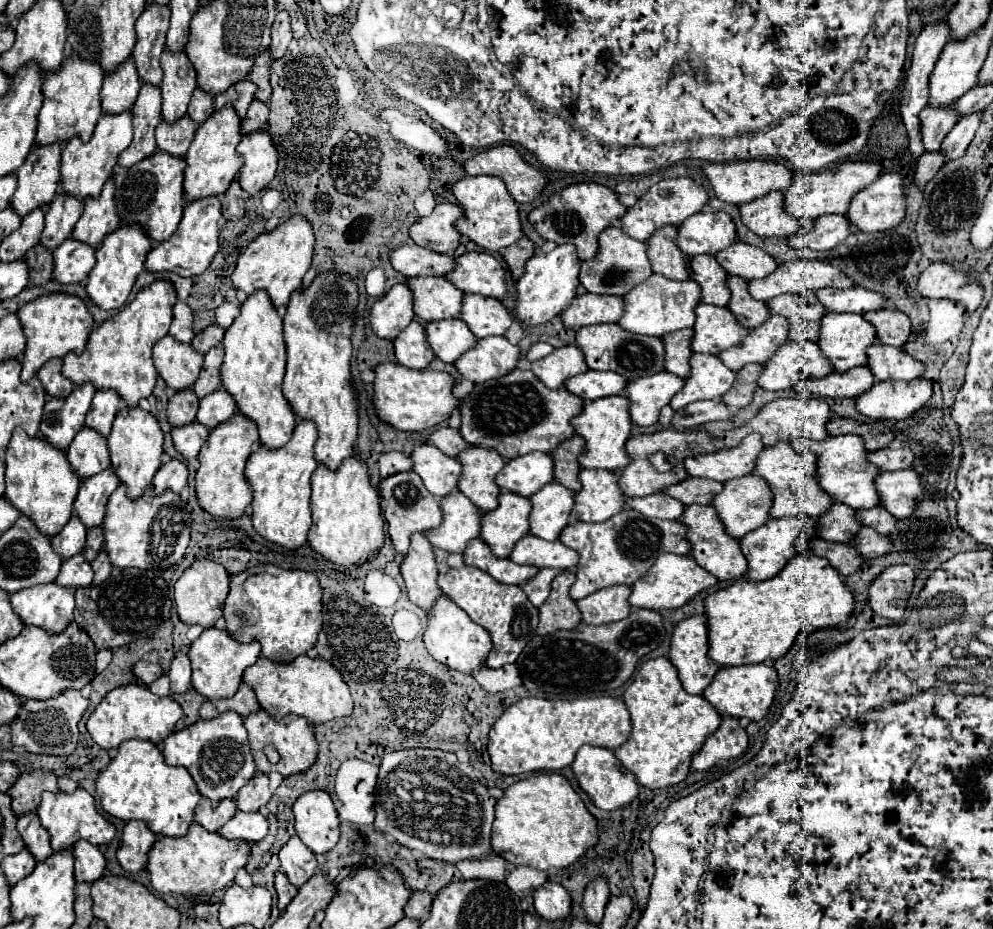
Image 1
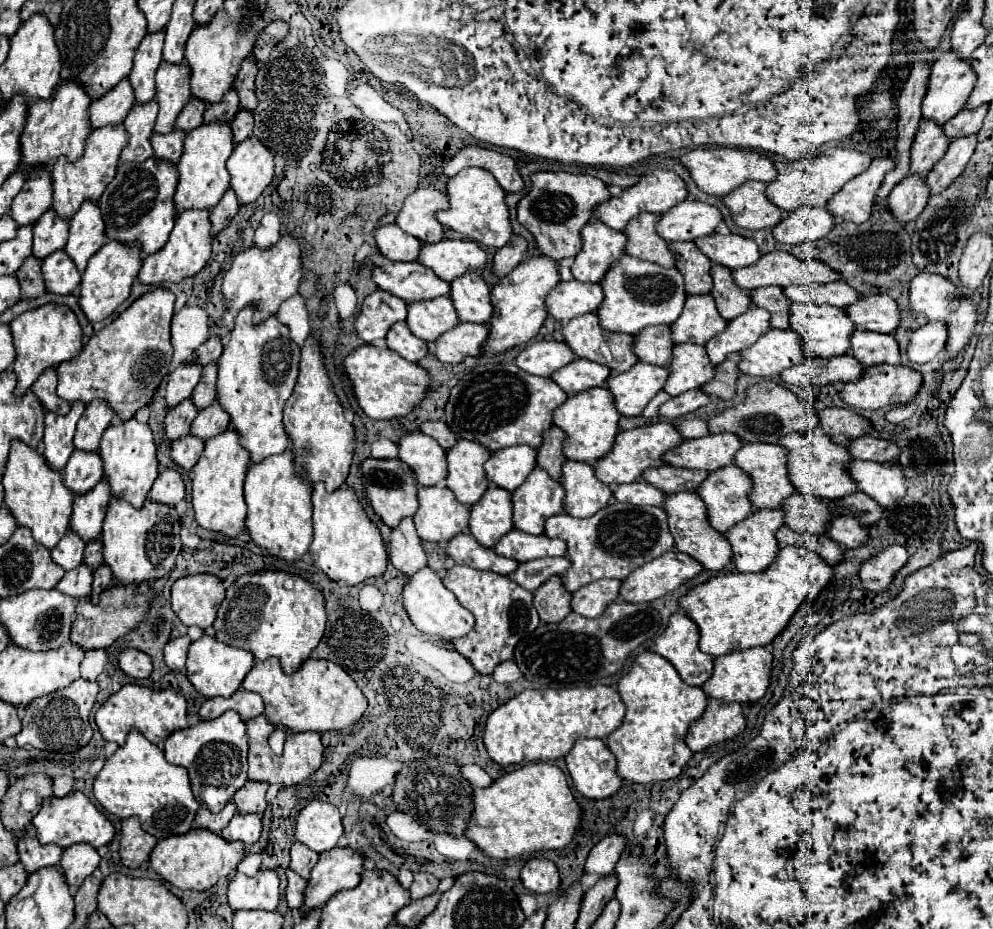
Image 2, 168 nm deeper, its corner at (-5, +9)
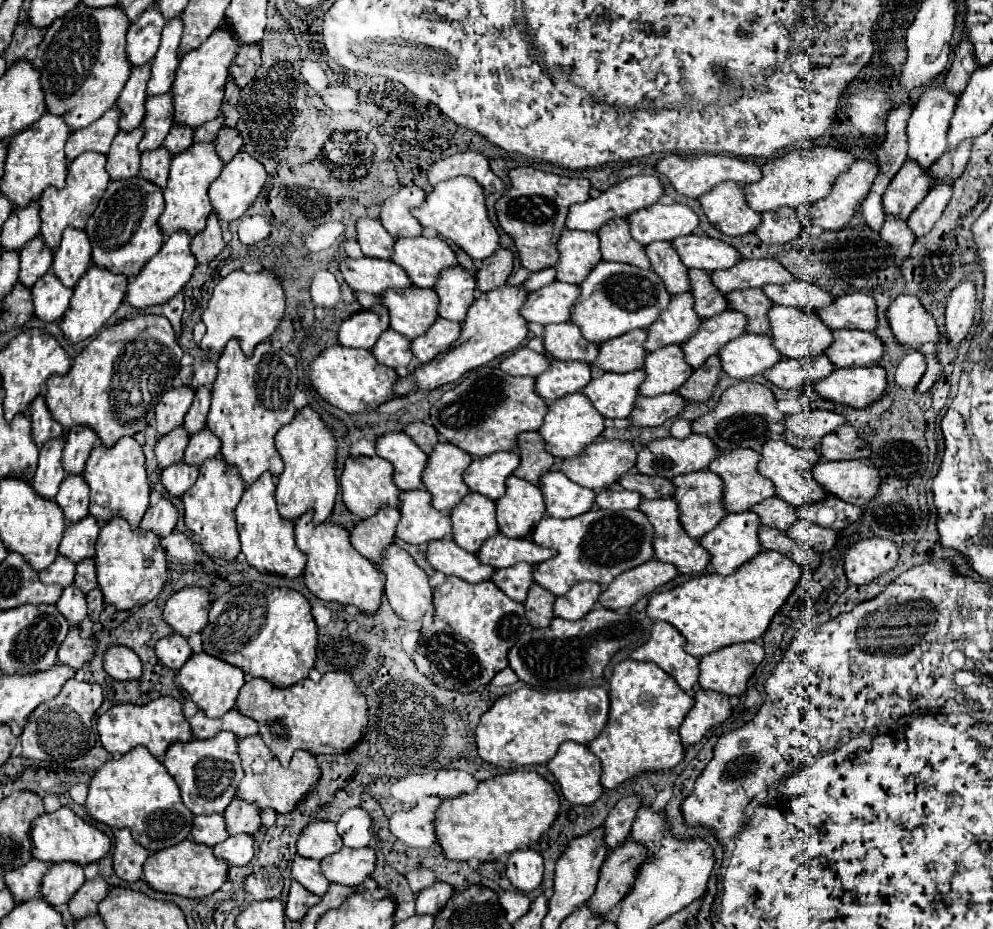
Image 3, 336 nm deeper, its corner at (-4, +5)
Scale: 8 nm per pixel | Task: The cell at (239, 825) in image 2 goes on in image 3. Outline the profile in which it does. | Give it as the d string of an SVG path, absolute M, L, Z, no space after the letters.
M246 834L238 838L228 838L222 844L214 846L214 856L226 860L230 866L246 866L254 856L254 838L246 838Z

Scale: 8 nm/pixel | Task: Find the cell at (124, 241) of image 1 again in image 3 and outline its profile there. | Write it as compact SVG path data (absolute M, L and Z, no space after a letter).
M90 266L90 270L78 280L78 286L74 286L70 306L60 322L60 330L70 346L94 336L106 324L106 320L122 304L124 294L126 294L126 284L128 280L122 278L120 274L110 274L108 270L94 270L94 266Z

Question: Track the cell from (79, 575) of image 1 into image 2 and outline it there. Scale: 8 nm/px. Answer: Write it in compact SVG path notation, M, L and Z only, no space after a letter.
M79 564L75 570L65 572L61 582L57 584L57 590L73 598L81 598L91 594L91 582L93 582L93 570L87 564Z

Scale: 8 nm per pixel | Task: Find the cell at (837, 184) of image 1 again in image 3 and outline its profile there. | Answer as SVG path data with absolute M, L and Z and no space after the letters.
M814 146L812 150L806 152L792 150L784 156L778 156L762 164L760 166L762 178L758 182L742 186L746 204L756 212L766 212L778 206L798 208L800 204L824 198L826 194L830 194L830 186L834 184L834 178L842 174L842 170L846 170L846 166L850 166L850 162L854 160L856 158L850 152L842 148L830 148L830 146Z

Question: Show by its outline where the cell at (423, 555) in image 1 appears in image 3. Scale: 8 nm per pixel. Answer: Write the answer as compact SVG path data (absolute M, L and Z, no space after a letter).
M380 506L380 510L364 520L358 520L350 530L350 544L370 562L380 562L386 546L394 542L394 526L398 524L398 510L394 506Z

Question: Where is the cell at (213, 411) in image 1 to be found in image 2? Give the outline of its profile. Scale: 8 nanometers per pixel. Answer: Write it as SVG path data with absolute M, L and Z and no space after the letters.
M215 400L213 406L207 406L203 410L199 410L197 418L193 420L191 424L191 434L207 440L207 438L213 438L217 434L221 434L223 430L227 430L231 418L229 414L223 410L223 406Z

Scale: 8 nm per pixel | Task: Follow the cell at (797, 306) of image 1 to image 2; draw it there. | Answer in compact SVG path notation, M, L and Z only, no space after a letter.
M765 286L765 288L749 292L749 296L755 306L771 312L771 326L773 328L781 328L781 330L791 328L791 322L789 322L791 300L785 296L781 286Z

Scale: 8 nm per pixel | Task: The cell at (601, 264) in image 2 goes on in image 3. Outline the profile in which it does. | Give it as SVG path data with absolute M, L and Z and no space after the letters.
M562 230L558 238L558 262L556 262L556 280L566 284L578 284L586 274L598 264L600 246L594 232L580 230Z

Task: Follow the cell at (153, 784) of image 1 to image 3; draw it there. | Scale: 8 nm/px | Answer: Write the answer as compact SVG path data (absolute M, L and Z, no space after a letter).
M136 746L118 760L108 760L90 780L84 804L88 816L112 828L130 828L132 838L150 854L174 846L190 836L194 814L182 806L178 786L166 768L142 746Z

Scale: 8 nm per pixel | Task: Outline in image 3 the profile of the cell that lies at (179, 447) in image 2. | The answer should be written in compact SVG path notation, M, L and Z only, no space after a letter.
M178 462L178 466L170 466L162 472L160 482L170 496L182 498L184 492L196 482L196 478L198 478L198 470L194 470L194 466L186 466L184 462Z

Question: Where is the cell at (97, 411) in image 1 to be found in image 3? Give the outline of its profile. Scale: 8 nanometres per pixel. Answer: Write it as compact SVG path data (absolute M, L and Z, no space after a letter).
M70 430L62 452L62 468L66 474L82 474L90 450L98 444L98 438L90 430Z

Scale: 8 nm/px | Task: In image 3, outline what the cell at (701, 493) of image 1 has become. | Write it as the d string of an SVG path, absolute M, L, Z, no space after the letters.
M638 472L624 474L616 484L620 484L624 490L638 492L644 500L672 498L672 492L674 492L674 486L672 486L670 480L658 478L658 476L644 476L644 474L638 474Z

